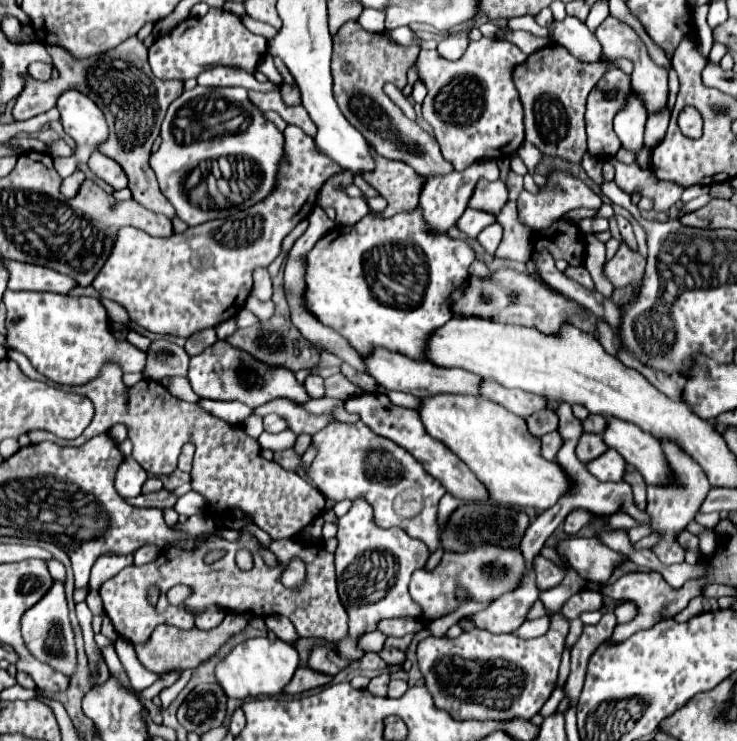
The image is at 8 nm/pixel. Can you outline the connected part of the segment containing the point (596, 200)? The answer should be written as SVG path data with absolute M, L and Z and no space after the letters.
M551 173L549 175L549 185L541 189L541 193L531 195L527 191L523 191L517 199L517 207L519 207L519 221L529 227L531 231L539 233L551 227L551 223L559 221L567 211L577 209L577 207L589 207L589 209L601 209L603 201L601 197L591 191L583 181L567 175L567 173Z

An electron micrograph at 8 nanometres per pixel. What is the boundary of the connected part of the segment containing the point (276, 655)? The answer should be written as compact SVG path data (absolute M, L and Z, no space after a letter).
M255 637L239 643L233 655L227 655L215 669L215 677L231 699L251 699L259 695L281 695L287 683L293 679L299 667L299 653L291 643L281 639L269 641L267 637Z

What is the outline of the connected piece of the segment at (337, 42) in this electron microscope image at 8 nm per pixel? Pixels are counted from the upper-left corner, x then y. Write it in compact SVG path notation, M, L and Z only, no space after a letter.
M347 21L337 35L333 35L333 59L331 59L331 73L333 73L333 93L335 93L335 101L339 105L339 109L343 111L343 115L365 135L365 139L377 149L379 155L387 157L387 159L397 159L397 161L405 161L407 165L415 167L415 171L419 171L421 175L447 175L453 169L453 165L441 155L437 141L425 133L415 121L407 119L403 115L403 111L383 93L383 85L389 81L407 81L407 67L411 59L415 59L417 55L417 47L403 47L397 45L393 41L389 41L383 33L369 33L363 31L363 27L359 27L357 21Z

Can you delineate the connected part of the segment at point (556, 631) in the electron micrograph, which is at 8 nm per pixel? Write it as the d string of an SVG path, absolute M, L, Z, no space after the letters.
M555 613L549 631L535 639L497 635L485 629L471 629L457 641L427 637L417 645L419 671L435 707L447 711L453 719L531 719L555 687L567 633L569 621L563 613Z

